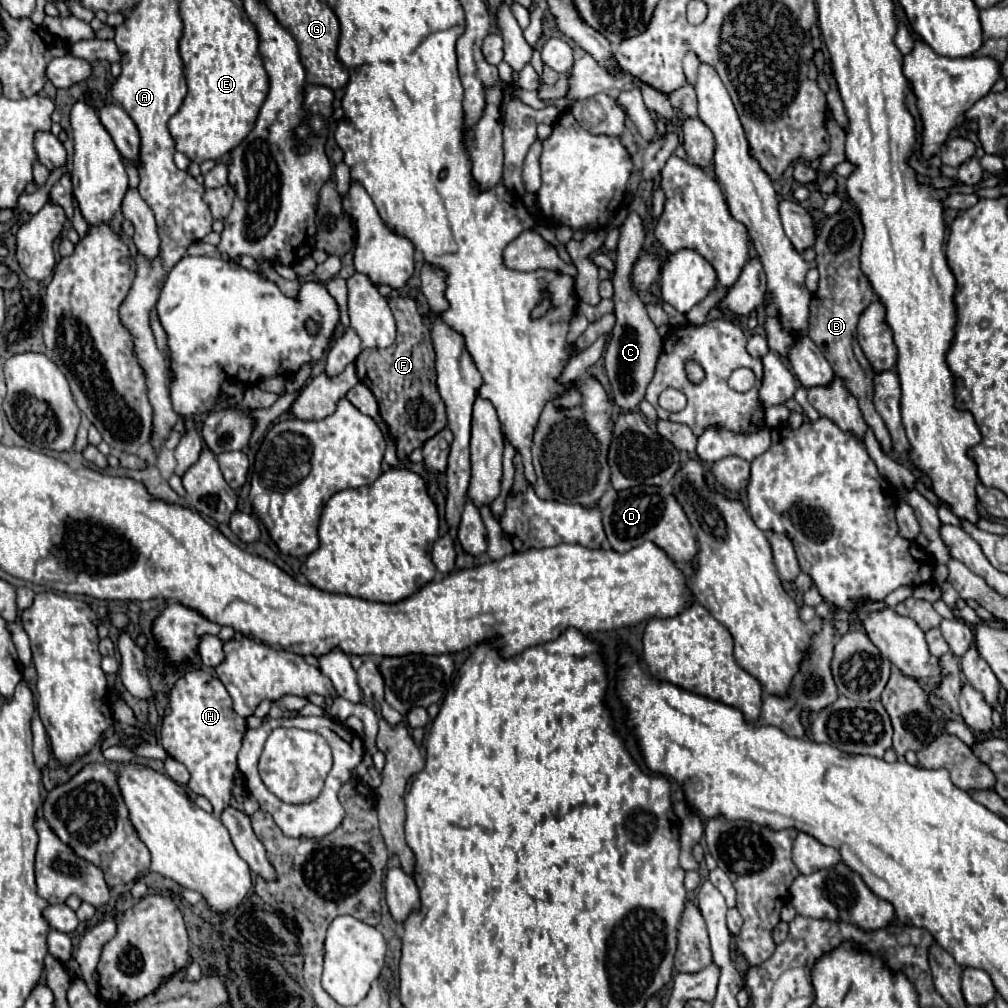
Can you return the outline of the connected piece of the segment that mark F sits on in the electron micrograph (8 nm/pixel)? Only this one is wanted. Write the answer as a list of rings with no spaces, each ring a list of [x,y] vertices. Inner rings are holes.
[[[393,296],[389,298],[391,312],[397,320],[397,338],[385,348],[367,348],[357,356],[357,376],[373,392],[379,402],[381,418],[387,422],[391,436],[397,442],[399,460],[407,458],[415,448],[423,446],[431,436],[447,426],[445,404],[437,392],[435,384],[435,362],[431,356],[431,338],[429,328],[425,326],[417,304],[411,298]],[[425,334],[425,336],[423,336]],[[425,338],[425,344],[423,344]],[[425,348],[425,350],[423,350]]]

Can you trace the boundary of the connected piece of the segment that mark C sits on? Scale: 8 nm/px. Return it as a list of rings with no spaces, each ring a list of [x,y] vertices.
[[[629,212],[621,226],[621,238],[617,246],[617,258],[615,258],[615,294],[613,294],[613,304],[615,304],[615,326],[611,330],[611,338],[605,348],[605,370],[607,378],[611,382],[613,390],[613,400],[619,408],[623,410],[637,410],[639,402],[645,398],[645,388],[649,386],[657,358],[661,354],[661,336],[655,328],[655,324],[649,320],[645,312],[645,304],[639,300],[635,290],[631,288],[631,266],[639,258],[643,246],[643,222],[635,212]]]

